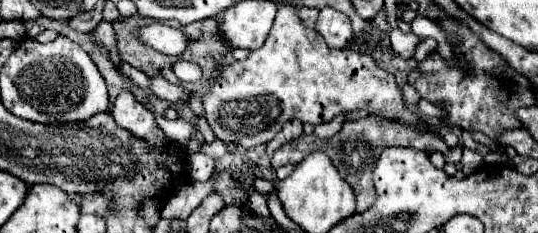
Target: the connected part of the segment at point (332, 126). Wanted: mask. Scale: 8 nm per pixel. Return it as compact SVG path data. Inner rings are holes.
M345 112L345 114L338 114L333 120L331 120L331 122L315 126L315 135L323 139L333 137L341 130L345 116L349 113L350 112Z

